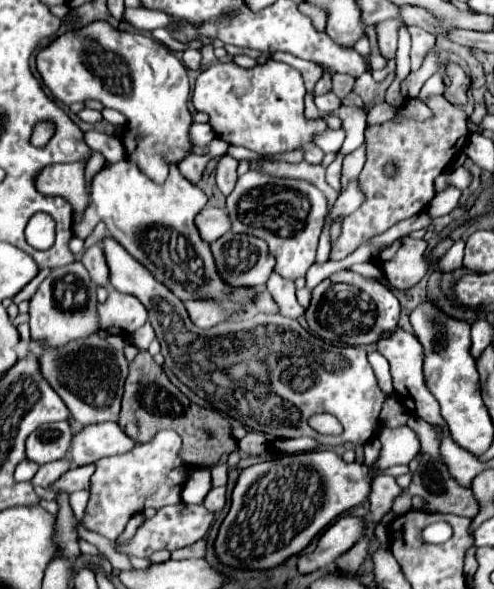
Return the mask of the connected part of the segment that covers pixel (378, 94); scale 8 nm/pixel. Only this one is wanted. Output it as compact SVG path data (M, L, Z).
M365 72L356 79L353 92L362 97L366 113L369 113L374 105L384 102L385 92L394 78L395 73L392 72L383 82L377 83L368 72Z

